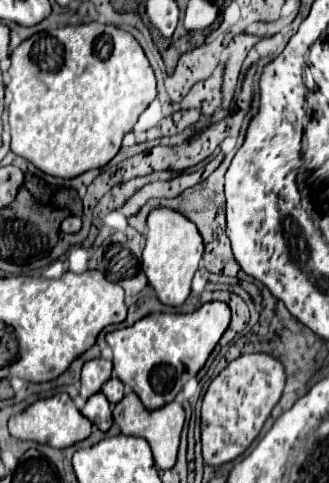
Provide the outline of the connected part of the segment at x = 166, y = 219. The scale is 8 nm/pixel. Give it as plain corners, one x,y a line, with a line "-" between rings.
153,209
147,217
147,245
143,249
141,265
163,305
179,307
185,303
191,291
191,279
199,267
203,255
203,239
179,211
173,209

